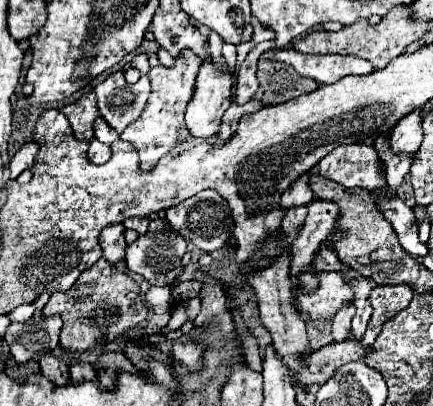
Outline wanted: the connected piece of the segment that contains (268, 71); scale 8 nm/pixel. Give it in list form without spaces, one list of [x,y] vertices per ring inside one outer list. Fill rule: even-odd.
[[[261,55],[261,59],[259,59],[257,79],[259,79],[259,87],[263,91],[263,95],[259,99],[263,105],[285,103],[293,97],[315,91],[319,87],[315,81],[299,77],[291,65],[269,61],[265,55]]]

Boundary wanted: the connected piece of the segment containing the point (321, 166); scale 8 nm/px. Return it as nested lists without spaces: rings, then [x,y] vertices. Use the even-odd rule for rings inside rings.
[[[339,145],[317,163],[317,171],[349,189],[361,187],[371,191],[387,185],[385,165],[369,145]]]

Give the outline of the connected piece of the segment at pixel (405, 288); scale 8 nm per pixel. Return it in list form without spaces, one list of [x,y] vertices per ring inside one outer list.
[[[401,283],[401,285],[377,285],[371,289],[371,295],[369,295],[369,303],[373,307],[373,315],[367,323],[367,331],[361,339],[361,345],[365,347],[371,347],[377,333],[381,331],[381,325],[397,315],[399,311],[403,311],[409,303],[411,303],[411,297],[413,297],[413,289],[407,285],[407,283]]]

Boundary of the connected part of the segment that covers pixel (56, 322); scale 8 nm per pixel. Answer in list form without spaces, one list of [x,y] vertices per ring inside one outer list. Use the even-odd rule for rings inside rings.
[[[35,315],[25,323],[11,323],[5,333],[5,341],[17,363],[37,359],[51,353],[59,345],[61,317]]]

